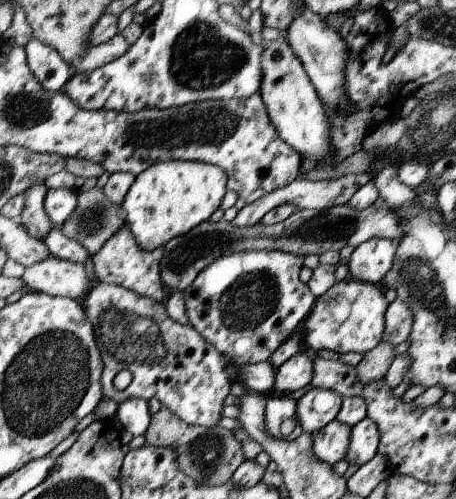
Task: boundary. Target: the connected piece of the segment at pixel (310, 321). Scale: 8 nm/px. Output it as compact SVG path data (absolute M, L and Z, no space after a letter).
M348 277L336 282L324 295L315 299L312 309L301 323L305 348L313 353L320 349L328 349L335 352L350 353L354 351L364 355L381 342L384 333L385 313L389 303L386 300L385 288L380 284L371 284Z

